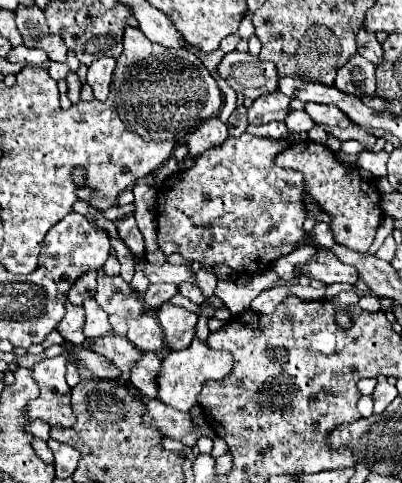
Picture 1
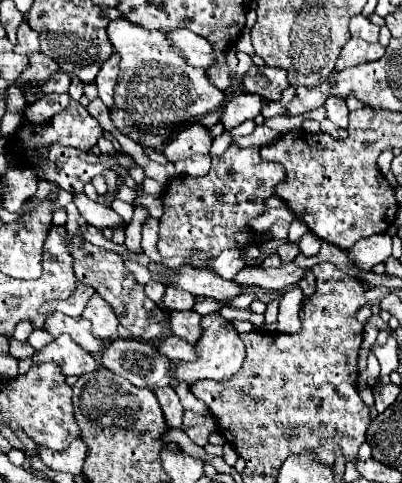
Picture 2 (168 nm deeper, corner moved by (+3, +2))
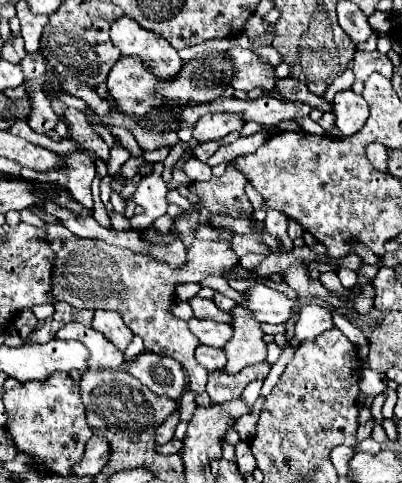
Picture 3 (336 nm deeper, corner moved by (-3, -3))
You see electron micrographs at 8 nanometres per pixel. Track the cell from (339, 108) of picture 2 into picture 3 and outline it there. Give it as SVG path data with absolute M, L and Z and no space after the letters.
M345 90L335 96L333 112L337 116L335 124L345 136L359 132L369 116L363 96L357 96L353 90Z

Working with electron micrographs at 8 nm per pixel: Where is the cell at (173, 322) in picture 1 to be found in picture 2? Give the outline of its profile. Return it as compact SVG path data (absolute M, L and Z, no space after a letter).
M171 311L169 323L171 323L173 335L177 335L189 343L197 343L203 333L201 315L195 311Z

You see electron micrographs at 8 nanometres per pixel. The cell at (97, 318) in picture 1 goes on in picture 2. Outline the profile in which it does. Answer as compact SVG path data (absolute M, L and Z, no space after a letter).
M97 293L89 299L81 317L89 319L93 323L93 335L97 335L99 339L111 341L117 337L119 319L113 313L113 307L109 303L105 303Z

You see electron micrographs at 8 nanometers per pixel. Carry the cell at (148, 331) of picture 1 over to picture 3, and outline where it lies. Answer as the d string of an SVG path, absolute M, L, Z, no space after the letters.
M199 344L197 350L195 350L195 360L205 366L209 372L215 372L215 370L221 370L225 366L225 352L219 350L219 348L211 348L211 346L203 346Z

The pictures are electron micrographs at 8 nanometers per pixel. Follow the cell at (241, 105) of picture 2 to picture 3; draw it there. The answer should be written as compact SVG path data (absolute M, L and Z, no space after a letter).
M229 112L207 114L207 116L203 116L203 120L199 120L199 124L195 124L193 138L197 138L199 142L221 140L223 136L241 130L243 124L245 124L245 120L239 114L229 114Z

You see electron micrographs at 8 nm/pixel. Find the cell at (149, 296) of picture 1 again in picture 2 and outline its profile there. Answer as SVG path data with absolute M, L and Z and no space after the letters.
M167 287L165 291L165 297L163 297L163 303L167 309L171 311L191 311L193 305L195 305L195 297L189 295L187 291L181 291L177 287Z

